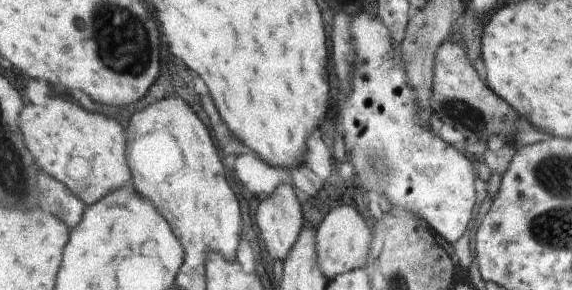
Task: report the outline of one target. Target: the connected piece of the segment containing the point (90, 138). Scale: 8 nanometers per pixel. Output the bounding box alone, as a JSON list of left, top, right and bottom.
[19,97,132,206]

